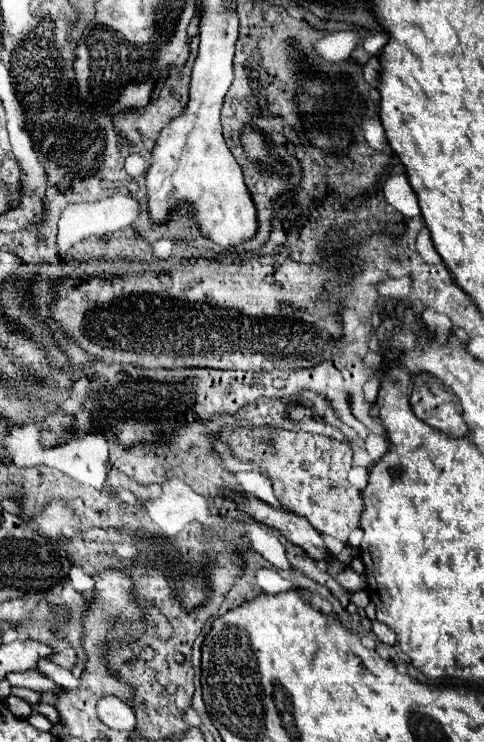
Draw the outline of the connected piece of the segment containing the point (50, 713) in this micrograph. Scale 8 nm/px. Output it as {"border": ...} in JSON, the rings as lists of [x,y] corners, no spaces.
{"border":[[[39,702],[39,704],[35,704],[33,706],[33,710],[37,710],[37,712],[43,712],[53,724],[59,724],[61,720],[59,720],[59,712],[57,712],[57,708],[53,706],[53,704],[45,704],[45,702]]]}

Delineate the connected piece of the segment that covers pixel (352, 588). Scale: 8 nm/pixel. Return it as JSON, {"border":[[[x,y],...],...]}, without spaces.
{"border":[[[347,566],[341,574],[337,574],[337,576],[335,576],[335,580],[337,580],[337,582],[339,582],[339,584],[349,592],[349,594],[353,594],[353,592],[357,592],[357,590],[363,590],[363,588],[365,588],[365,584],[363,584],[361,576],[359,576],[359,574],[355,574],[351,566]]]}

